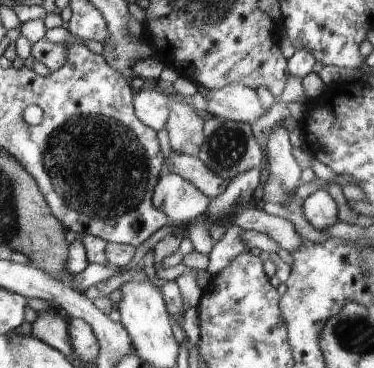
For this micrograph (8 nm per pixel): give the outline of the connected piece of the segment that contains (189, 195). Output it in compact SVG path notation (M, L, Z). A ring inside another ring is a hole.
M162 172L156 180L151 200L155 208L163 212L168 223L176 221L178 224L189 224L194 218L201 216L211 202L192 182L169 172Z

